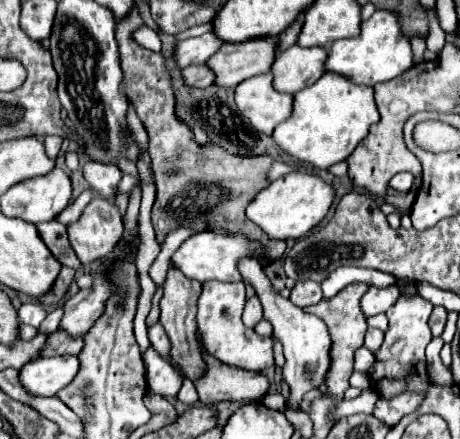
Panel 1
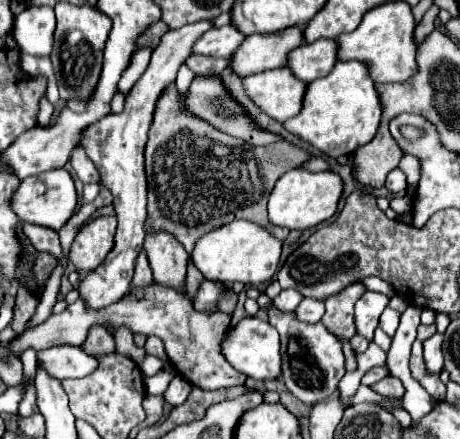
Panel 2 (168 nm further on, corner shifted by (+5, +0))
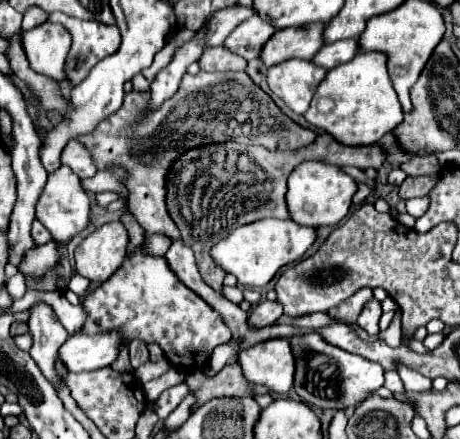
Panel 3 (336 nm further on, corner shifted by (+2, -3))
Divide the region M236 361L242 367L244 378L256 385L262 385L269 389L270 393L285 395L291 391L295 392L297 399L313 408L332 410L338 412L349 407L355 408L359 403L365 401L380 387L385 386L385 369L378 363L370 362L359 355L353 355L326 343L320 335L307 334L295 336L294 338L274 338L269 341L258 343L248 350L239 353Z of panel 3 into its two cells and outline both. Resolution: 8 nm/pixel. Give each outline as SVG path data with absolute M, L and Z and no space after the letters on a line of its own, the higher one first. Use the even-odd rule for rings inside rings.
M320 335L295 336L290 340L291 352L295 358L293 392L297 399L313 408L338 412L355 408L380 387L385 386L385 369L359 355L353 355L326 343Z
M289 339L258 343L239 353L236 361L247 381L268 388L270 393L283 396L293 390L295 358Z

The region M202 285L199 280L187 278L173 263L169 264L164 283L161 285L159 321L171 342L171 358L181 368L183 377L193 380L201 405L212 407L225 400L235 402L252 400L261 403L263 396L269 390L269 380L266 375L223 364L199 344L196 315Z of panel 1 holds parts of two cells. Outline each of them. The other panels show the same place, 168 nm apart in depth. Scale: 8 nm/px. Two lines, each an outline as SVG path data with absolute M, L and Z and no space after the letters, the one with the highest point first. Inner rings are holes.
M173 263L169 264L164 283L161 285L159 321L171 342L170 354L172 360L181 368L183 377L189 378L189 380L200 377L202 370L205 369L205 363L201 359L202 347L199 344L196 320L197 302L200 293L202 293L202 285L203 283L199 280L187 278Z
M206 349L201 351L202 362L205 363L205 369L202 370L201 376L194 378L194 387L199 396L199 403L212 407L225 400L227 401L255 401L261 403L263 396L269 390L269 380L262 373L243 370L237 366L223 364L215 356L211 356Z

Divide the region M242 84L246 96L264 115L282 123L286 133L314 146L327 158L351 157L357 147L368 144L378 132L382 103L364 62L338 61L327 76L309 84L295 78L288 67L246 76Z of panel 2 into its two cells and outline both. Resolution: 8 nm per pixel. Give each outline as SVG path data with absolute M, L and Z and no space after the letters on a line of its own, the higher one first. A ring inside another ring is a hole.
M356 60L338 61L327 76L306 84L301 111L282 125L286 133L314 146L327 158L337 159L351 157L357 147L368 144L378 132L381 115L382 103L366 64Z
M288 67L246 76L242 84L254 106L276 122L284 123L301 111L306 82L295 78Z

